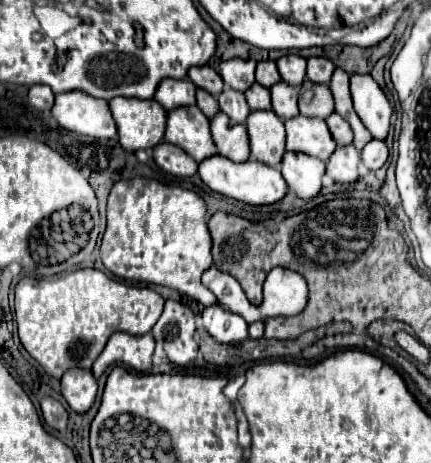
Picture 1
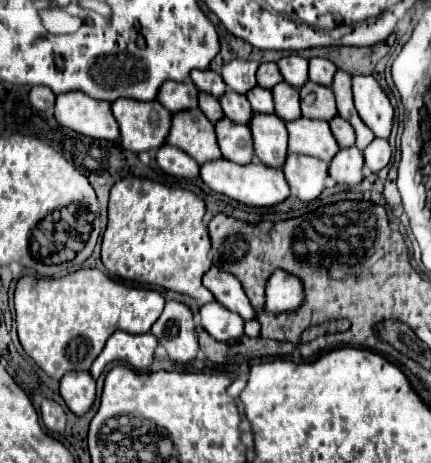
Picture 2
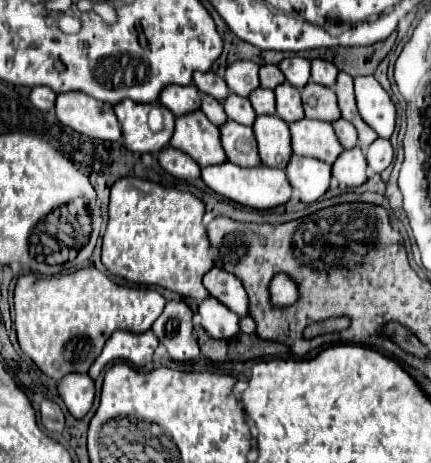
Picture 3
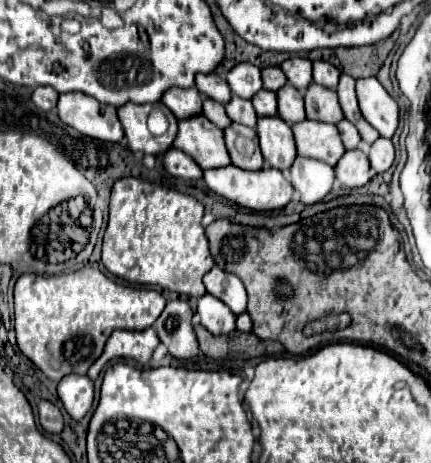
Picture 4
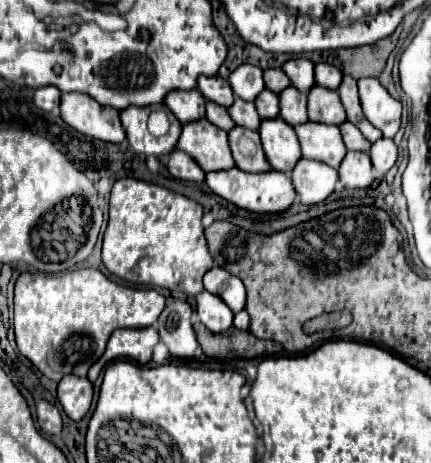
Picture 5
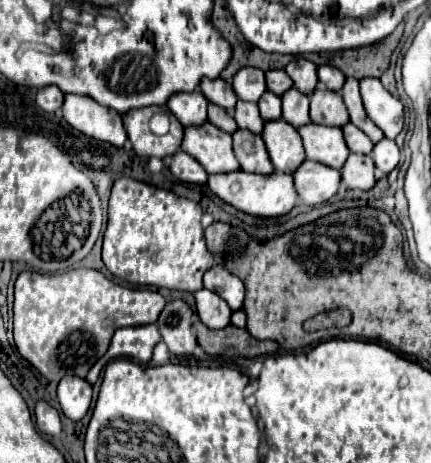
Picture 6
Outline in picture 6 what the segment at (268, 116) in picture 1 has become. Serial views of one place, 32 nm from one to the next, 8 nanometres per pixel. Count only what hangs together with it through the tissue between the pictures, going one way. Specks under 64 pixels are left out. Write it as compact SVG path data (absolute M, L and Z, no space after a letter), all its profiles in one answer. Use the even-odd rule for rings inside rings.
M276 120L272 124L266 122L262 140L266 142L276 172L280 174L294 174L306 160L302 138L298 130L286 120Z

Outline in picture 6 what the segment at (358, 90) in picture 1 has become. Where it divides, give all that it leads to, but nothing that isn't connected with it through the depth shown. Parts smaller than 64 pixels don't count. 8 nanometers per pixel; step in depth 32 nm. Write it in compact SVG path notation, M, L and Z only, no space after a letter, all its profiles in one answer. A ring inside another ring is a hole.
M378 78L360 80L360 94L364 108L374 124L388 136L396 138L404 128L404 106L394 98Z

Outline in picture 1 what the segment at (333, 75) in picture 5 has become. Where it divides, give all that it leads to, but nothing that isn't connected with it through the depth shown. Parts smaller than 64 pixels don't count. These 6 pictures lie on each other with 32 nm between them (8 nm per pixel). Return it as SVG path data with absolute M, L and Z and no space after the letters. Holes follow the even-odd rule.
M308 58L308 80L316 84L328 84L336 66L328 58Z

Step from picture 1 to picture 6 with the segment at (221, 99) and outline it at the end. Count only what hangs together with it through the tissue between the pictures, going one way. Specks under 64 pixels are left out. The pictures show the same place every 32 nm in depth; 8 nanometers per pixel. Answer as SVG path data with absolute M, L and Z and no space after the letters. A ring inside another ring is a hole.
M238 100L236 108L234 108L234 120L238 122L238 126L242 130L250 130L254 134L262 134L262 130L264 130L264 120L262 120L256 104Z

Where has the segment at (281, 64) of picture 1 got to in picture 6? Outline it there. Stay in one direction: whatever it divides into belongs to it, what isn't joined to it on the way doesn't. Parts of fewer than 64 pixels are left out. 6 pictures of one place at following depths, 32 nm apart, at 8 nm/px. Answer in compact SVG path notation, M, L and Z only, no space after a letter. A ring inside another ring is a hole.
M298 58L298 60L292 60L288 66L286 66L286 74L294 80L294 88L298 88L300 92L304 94L312 94L318 86L318 66L304 60L304 58Z

